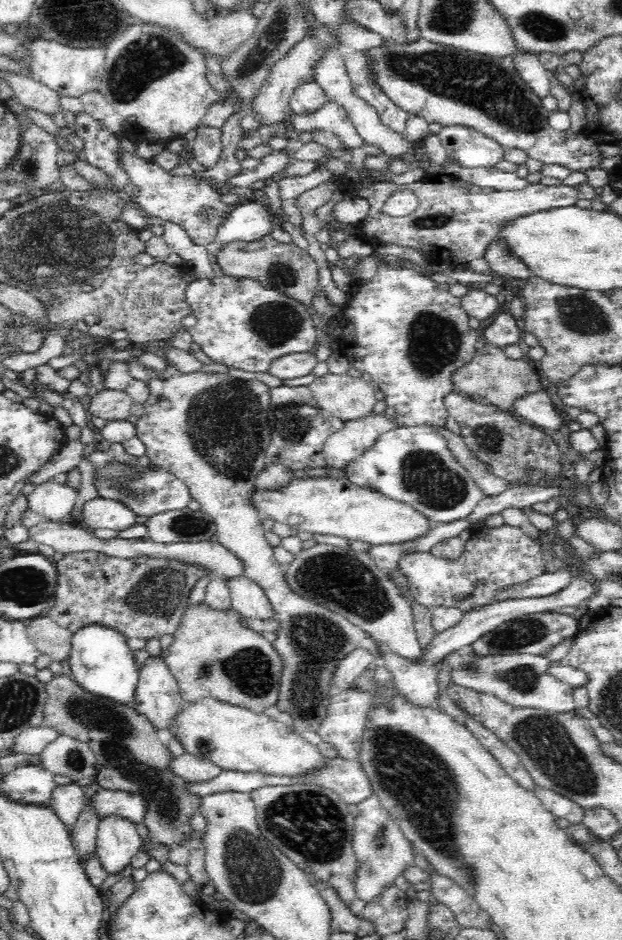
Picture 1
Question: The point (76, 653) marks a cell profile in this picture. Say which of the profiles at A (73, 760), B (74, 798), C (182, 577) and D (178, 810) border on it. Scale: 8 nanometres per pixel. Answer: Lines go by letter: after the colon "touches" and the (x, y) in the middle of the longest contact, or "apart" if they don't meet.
A: apart
B: apart
C: touches (103, 625)
D: touches (97, 694)

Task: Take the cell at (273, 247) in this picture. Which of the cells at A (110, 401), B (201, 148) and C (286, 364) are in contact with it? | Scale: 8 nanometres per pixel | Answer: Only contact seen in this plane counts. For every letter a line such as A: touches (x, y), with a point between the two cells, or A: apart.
A: apart
B: apart
C: apart

